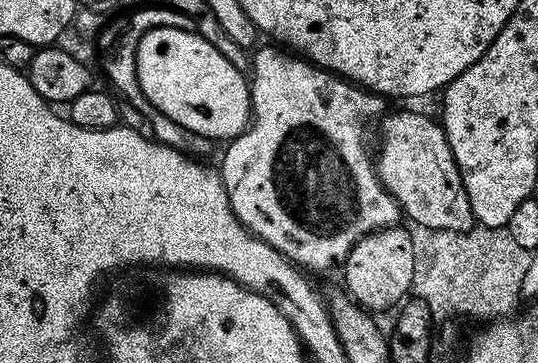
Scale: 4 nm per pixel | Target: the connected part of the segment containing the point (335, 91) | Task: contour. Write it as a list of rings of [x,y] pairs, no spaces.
[[[271,46],[265,47],[264,50],[259,48],[254,51],[249,75],[251,121],[242,134],[226,143],[227,151],[223,154],[223,170],[221,169],[223,187],[229,196],[229,204],[237,216],[237,220],[249,233],[264,238],[270,246],[280,250],[288,260],[304,271],[331,270],[334,266],[336,269],[342,267],[343,263],[347,261],[349,252],[366,234],[396,225],[401,218],[399,206],[381,184],[379,174],[375,171],[372,151],[367,151],[367,146],[363,143],[363,125],[366,124],[367,118],[375,120],[384,113],[385,98],[382,94],[374,93],[356,83],[349,82],[346,78],[340,78],[338,74],[325,70],[322,66],[316,66],[314,62],[308,62],[303,56],[296,56],[286,49]]]

